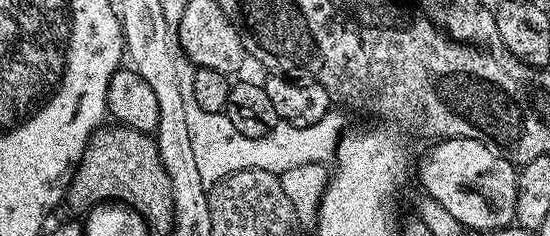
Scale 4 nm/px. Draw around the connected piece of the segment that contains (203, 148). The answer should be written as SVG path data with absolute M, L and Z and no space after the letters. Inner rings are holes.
M185 73L180 78L183 89L183 109L187 109L187 133L191 133L191 150L195 153L195 166L199 169L199 177L206 185L218 183L221 179L235 174L236 171L246 171L247 169L263 169L267 173L280 177L287 169L296 169L299 165L328 164L336 156L337 142L341 140L347 130L345 119L341 116L344 114L340 110L330 109L326 115L319 117L319 121L315 121L315 125L300 127L294 123L279 121L275 125L275 129L271 129L271 133L267 133L263 137L254 139L243 137L243 133L239 133L239 129L235 129L235 125L231 125L231 121L224 113L207 113L207 109L203 109L195 101L192 74Z

